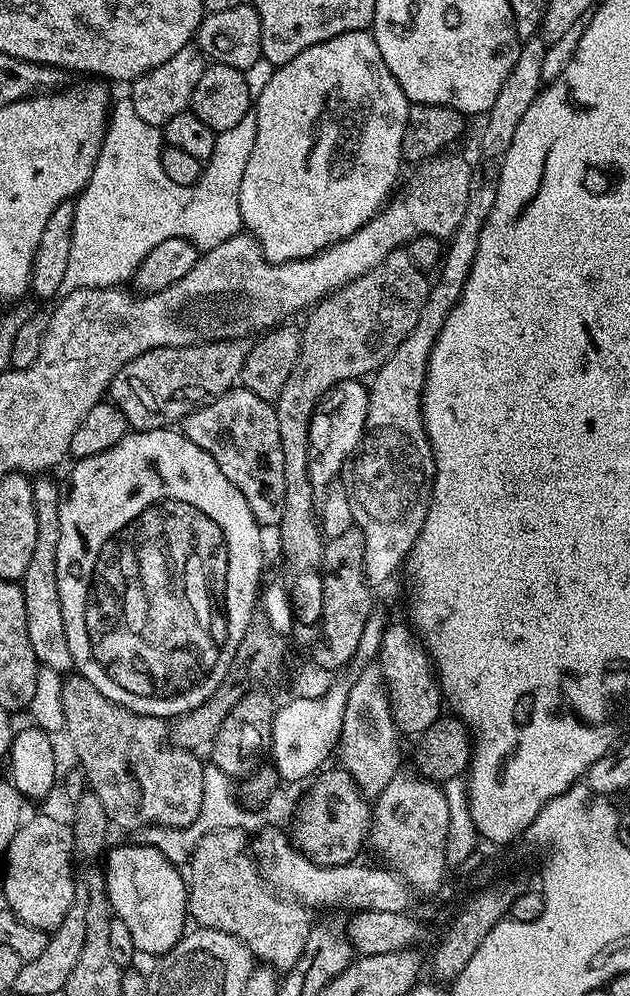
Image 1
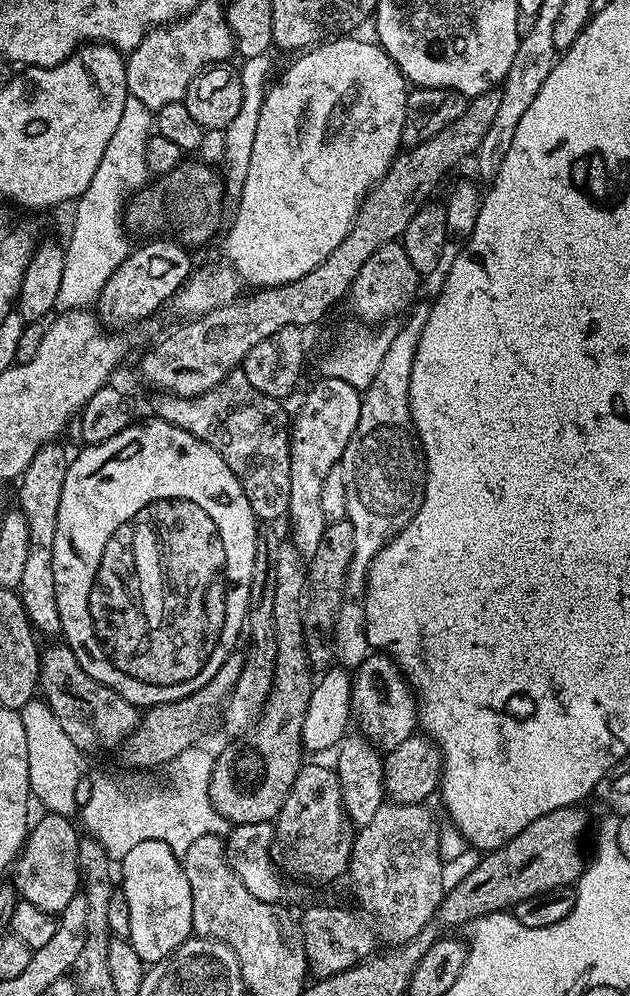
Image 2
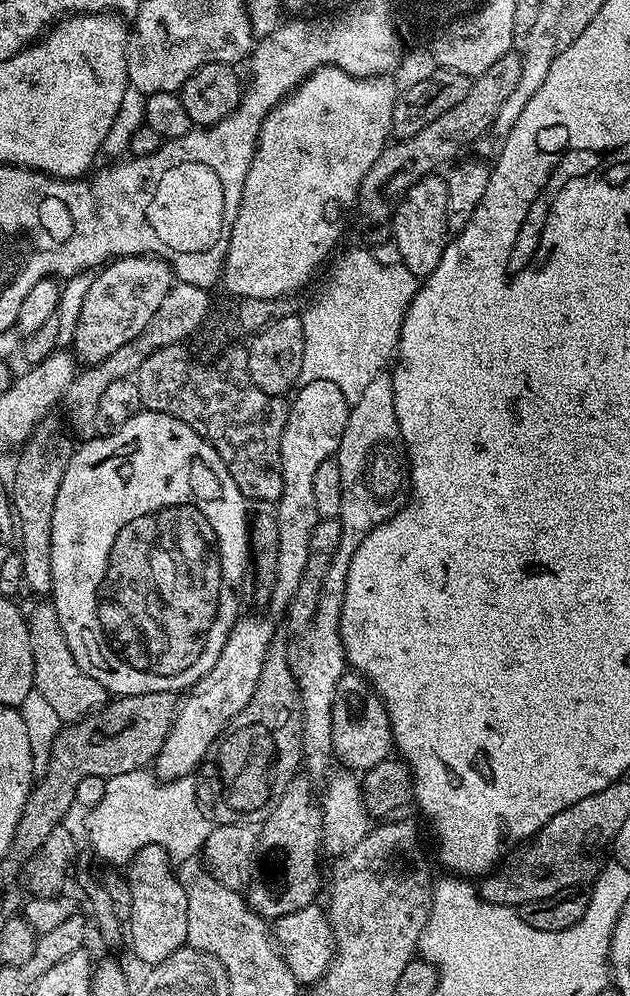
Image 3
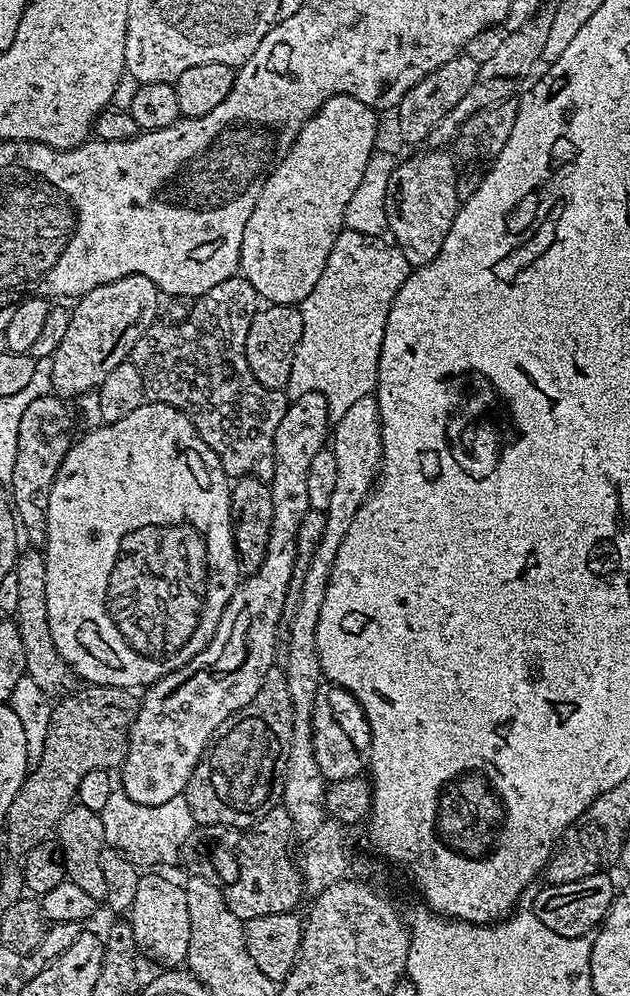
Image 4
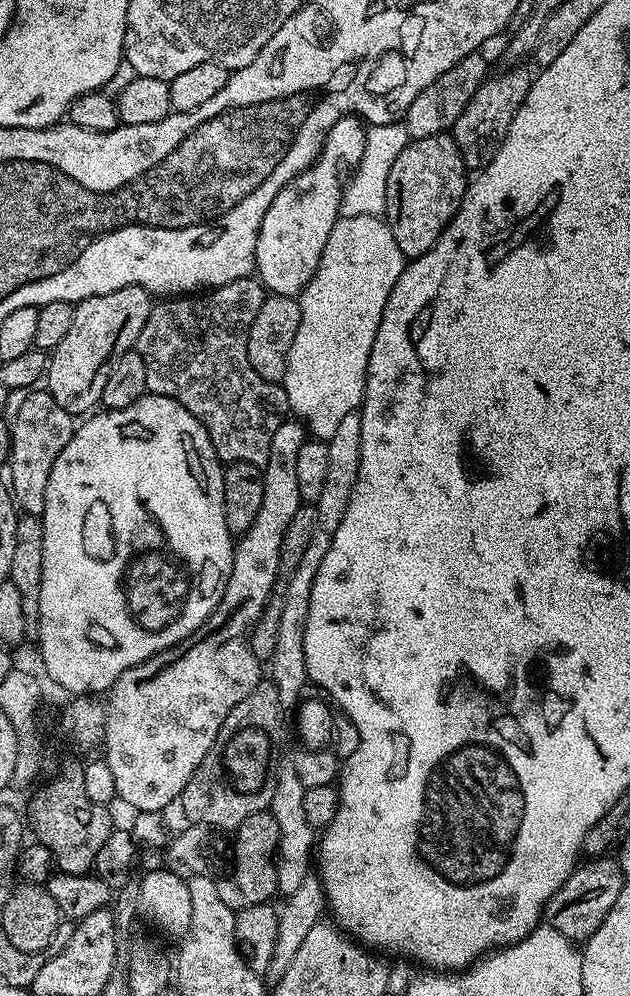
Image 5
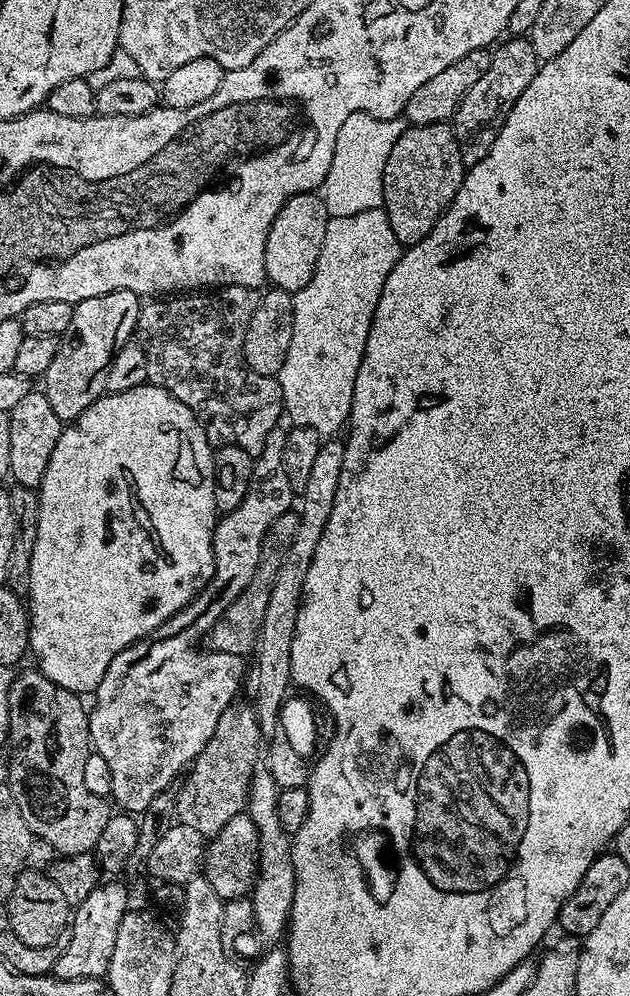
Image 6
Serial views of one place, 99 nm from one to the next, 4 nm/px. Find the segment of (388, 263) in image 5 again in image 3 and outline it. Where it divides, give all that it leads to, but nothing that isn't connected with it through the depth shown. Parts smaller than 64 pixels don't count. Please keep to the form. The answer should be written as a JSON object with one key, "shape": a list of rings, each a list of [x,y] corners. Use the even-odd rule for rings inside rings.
{"shape":[[[364,248],[350,249],[333,266],[324,289],[316,296],[316,301],[302,312],[304,349],[299,383],[334,382],[334,386],[338,386],[338,390],[342,390],[342,394],[346,394],[350,402],[362,398],[366,386],[374,382],[374,378],[381,376],[395,357],[406,310],[420,286],[421,281],[410,274],[404,264],[383,264],[374,253],[367,252]]]}

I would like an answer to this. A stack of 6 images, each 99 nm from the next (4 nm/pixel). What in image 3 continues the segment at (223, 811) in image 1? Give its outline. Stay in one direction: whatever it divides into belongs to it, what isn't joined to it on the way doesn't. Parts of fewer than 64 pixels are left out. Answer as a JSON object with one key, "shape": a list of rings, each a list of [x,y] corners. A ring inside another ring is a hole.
{"shape":[[[149,769],[109,777],[101,801],[86,816],[88,838],[110,866],[129,865],[135,854],[148,845],[160,845],[177,863],[191,860],[201,853],[213,827],[197,802],[193,777],[162,781]]]}

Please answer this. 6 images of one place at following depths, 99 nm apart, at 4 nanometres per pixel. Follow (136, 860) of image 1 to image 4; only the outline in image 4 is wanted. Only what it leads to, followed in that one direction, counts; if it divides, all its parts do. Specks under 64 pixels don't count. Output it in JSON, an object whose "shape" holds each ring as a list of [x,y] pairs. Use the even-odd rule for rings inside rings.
{"shape":[[[146,872],[141,875],[141,878],[138,884],[137,897],[135,901],[132,903],[132,907],[130,909],[130,923],[133,928],[135,942],[138,944],[139,949],[145,955],[147,953],[152,959],[164,964],[162,965],[163,967],[176,968],[185,963],[185,960],[187,959],[187,956],[188,956],[189,944],[190,944],[190,914],[187,909],[185,890],[183,888],[183,885],[180,885],[178,882],[176,884],[174,881],[164,876],[160,876],[158,874],[148,874],[148,873],[152,873],[152,872]]]}

